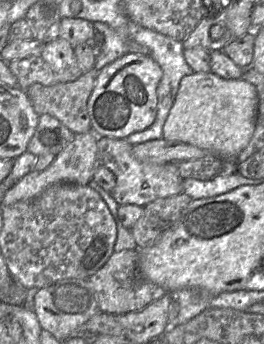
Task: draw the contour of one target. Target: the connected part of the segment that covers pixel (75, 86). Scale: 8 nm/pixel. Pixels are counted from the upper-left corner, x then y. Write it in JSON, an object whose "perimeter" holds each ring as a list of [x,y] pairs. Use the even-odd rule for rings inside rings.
{"perimeter":[[[97,72],[82,73],[78,79],[51,86],[33,84],[27,94],[38,115],[50,115],[58,119],[74,134],[92,130],[87,110]]]}

